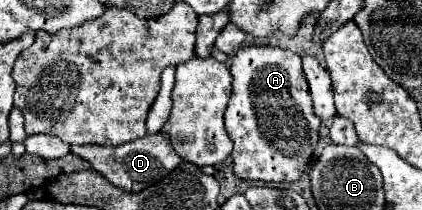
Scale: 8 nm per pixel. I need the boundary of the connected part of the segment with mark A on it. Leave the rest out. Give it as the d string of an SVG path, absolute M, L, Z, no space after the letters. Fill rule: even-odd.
M243 47L231 57L233 95L225 111L225 129L233 139L233 173L243 181L273 181L293 183L315 159L319 143L319 125L313 111L313 101L305 73L301 69L301 57L279 47Z

